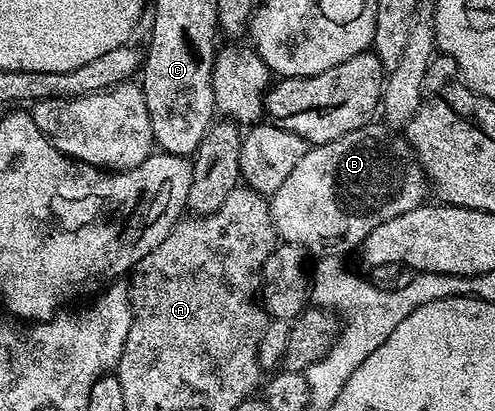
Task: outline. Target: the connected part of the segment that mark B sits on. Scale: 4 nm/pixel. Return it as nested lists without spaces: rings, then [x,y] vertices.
[[[368,123],[340,139],[307,148],[304,159],[292,167],[292,175],[280,183],[269,203],[274,230],[285,244],[301,245],[315,258],[346,255],[349,249],[357,250],[380,223],[388,223],[388,219],[396,219],[396,215],[404,215],[404,211],[412,211],[427,200],[426,174],[409,141],[385,124],[374,124]]]

